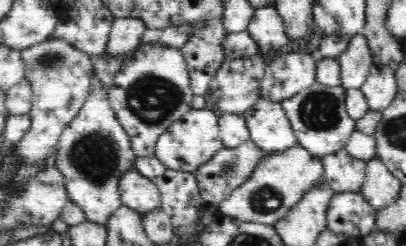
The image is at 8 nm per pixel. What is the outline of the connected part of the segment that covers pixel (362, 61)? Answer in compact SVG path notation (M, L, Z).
M361 32L355 34L349 51L340 55L338 60L341 62L341 86L348 91L361 90L373 65L367 42Z

